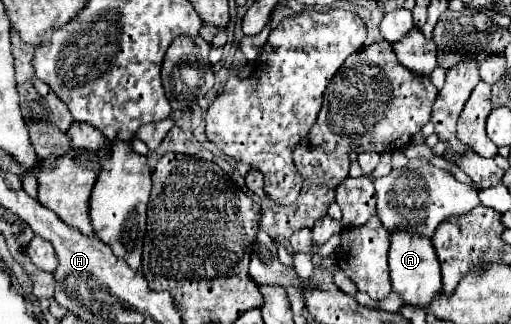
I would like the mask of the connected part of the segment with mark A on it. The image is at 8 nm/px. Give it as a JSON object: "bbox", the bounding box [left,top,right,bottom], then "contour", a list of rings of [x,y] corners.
{"bbox":[389,230,441,308],"contour":[[[395,230],[391,234],[389,272],[391,272],[393,292],[397,292],[403,298],[403,306],[427,308],[431,304],[431,300],[441,292],[439,260],[437,260],[437,254],[435,254],[433,244],[431,244],[429,238]]]}

